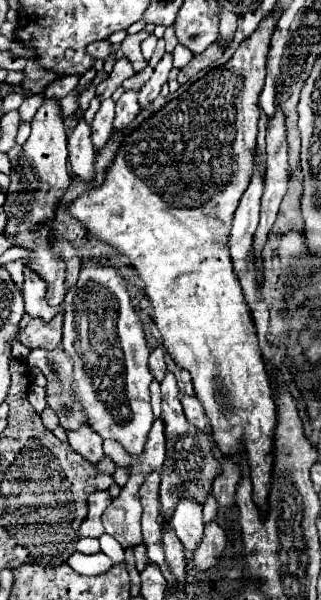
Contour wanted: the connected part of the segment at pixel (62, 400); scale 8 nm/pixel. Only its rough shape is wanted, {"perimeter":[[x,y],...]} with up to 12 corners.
{"perimeter":[[33,349],[47,377],[47,405],[63,429],[85,415],[71,395],[73,363],[61,349]]}

